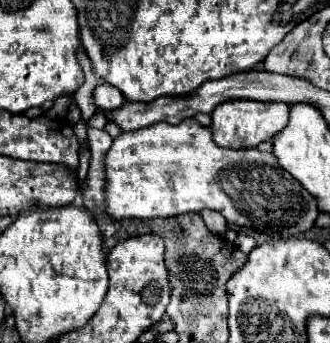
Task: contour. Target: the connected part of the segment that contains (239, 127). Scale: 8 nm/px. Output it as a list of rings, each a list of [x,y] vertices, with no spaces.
[[[226,101],[212,111],[212,135],[216,145],[228,149],[248,149],[258,147],[262,141],[272,141],[276,133],[286,127],[290,117],[290,107],[286,103],[262,103],[262,101]]]

